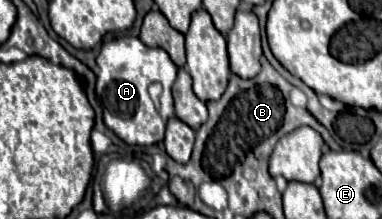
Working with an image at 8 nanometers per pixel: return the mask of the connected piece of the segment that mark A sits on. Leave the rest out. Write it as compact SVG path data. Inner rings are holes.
M124 36L104 42L96 58L96 64L100 68L96 80L96 94L102 104L106 128L110 128L120 140L124 140L130 146L158 144L164 138L168 118L175 115L172 86L178 68L170 60L170 56L162 48L144 46L140 38ZM153 83L160 83L162 87L159 109L149 94L149 87Z

